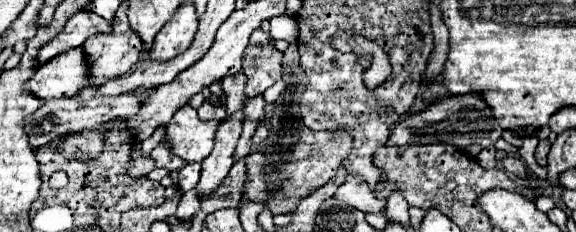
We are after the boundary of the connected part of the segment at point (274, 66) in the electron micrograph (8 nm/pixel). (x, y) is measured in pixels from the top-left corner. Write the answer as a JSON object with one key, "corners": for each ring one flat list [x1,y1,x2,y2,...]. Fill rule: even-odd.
{"corners":[[249,44,243,52,243,72,247,76,245,96,259,96,269,86,273,86,281,76,281,58,283,54,277,52,271,44,253,46]]}

